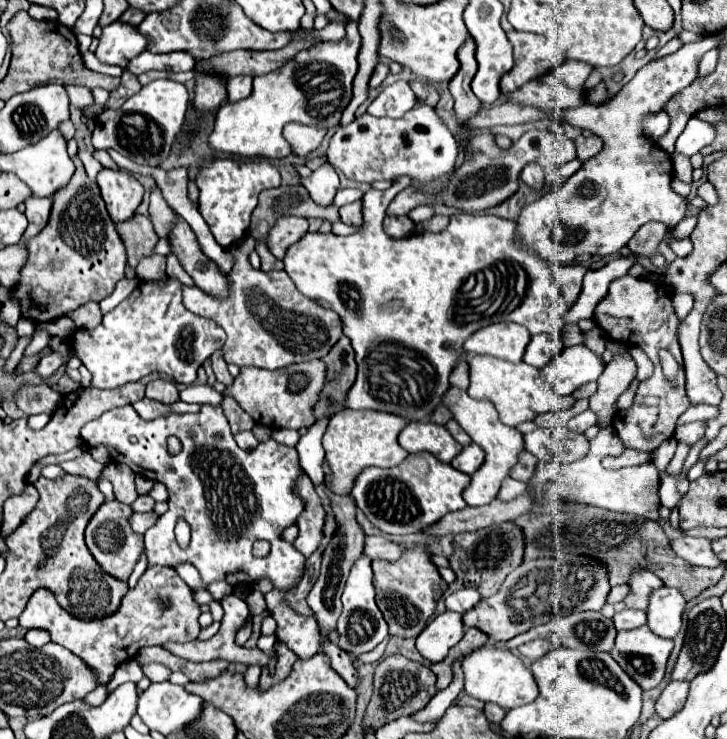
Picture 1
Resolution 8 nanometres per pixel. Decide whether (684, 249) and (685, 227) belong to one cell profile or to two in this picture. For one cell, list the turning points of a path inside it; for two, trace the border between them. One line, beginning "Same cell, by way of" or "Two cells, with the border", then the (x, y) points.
Two cells, with the border (674, 237), (678, 239), (689, 238)

